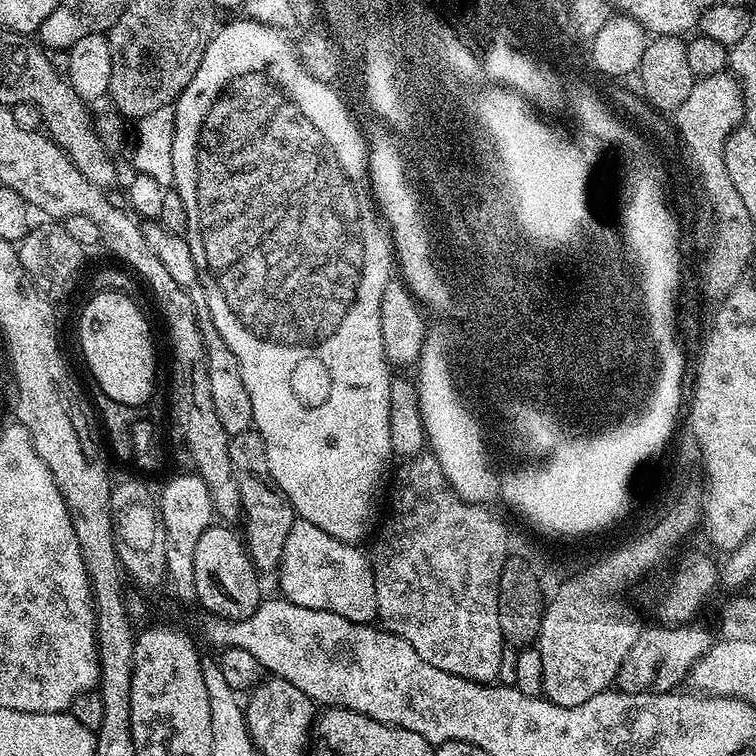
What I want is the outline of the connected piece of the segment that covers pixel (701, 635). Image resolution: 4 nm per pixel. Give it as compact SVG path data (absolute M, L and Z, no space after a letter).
M698 625L659 626L649 633L642 632L619 668L617 687L626 693L645 694L673 691L679 687L687 679L694 662L700 660L712 644L712 637Z

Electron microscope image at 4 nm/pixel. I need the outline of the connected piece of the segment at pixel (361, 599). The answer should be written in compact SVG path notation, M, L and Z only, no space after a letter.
M293 519L282 546L279 576L283 599L291 604L333 612L352 624L371 625L377 619L376 583L369 553L356 544L326 534L314 522Z

